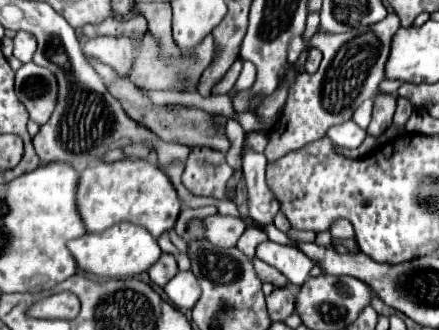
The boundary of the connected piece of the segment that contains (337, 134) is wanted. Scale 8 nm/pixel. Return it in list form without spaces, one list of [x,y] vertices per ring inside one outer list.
[[[347,121],[343,125],[335,125],[329,129],[327,137],[335,143],[335,145],[341,145],[341,147],[349,147],[349,149],[357,149],[363,139],[365,139],[365,131],[355,125],[353,121]]]

